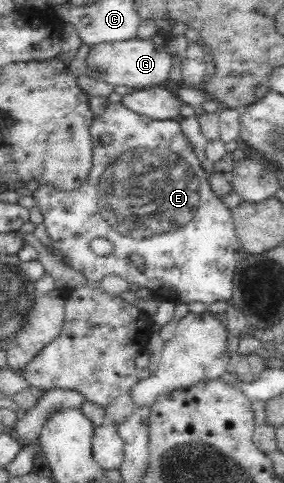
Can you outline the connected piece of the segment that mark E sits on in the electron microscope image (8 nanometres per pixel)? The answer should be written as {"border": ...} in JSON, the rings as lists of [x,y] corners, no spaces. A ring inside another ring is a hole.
{"border":[[[109,103],[105,112],[101,116],[95,116],[92,123],[89,123],[88,131],[92,145],[91,166],[77,188],[71,190],[57,189],[45,181],[41,181],[37,188],[31,191],[31,198],[35,201],[35,208],[39,209],[43,216],[43,224],[53,247],[63,251],[67,257],[67,265],[75,268],[89,280],[101,281],[107,274],[116,274],[125,278],[129,283],[139,284],[141,288],[147,288],[154,296],[160,300],[185,302],[204,302],[211,304],[217,300],[229,299],[232,293],[232,276],[235,265],[239,260],[244,259],[248,254],[243,250],[238,239],[232,209],[224,202],[222,197],[215,194],[210,187],[207,171],[201,166],[195,152],[191,149],[185,135],[179,128],[179,122],[170,120],[152,120],[145,116],[140,116],[125,108],[121,103]],[[95,238],[107,238],[111,241],[114,250],[113,254],[99,256],[90,250],[90,242]]]}

